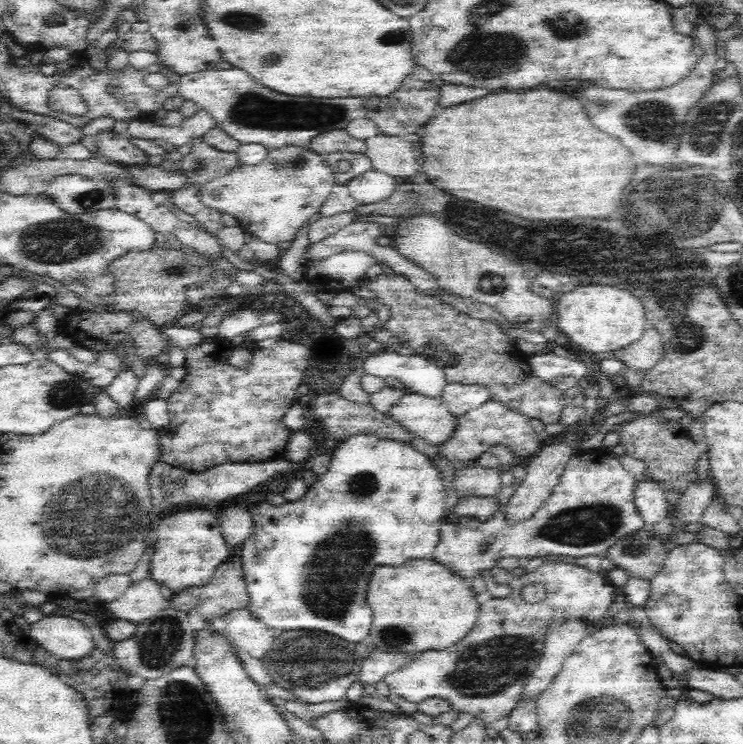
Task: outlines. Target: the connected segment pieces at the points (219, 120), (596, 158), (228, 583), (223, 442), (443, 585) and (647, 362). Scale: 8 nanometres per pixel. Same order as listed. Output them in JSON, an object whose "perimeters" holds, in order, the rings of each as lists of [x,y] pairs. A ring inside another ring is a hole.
{"perimeters":[[[[240,68],[206,69],[180,75],[179,94],[185,101],[197,104],[199,110],[206,110],[221,128],[240,144],[261,144],[269,151],[285,146],[310,149],[311,140],[329,130],[345,129],[350,122],[367,118],[367,97],[362,98],[306,98],[306,96],[284,96],[275,90],[260,86],[253,78],[248,78]]],[[[536,88],[536,90],[528,90],[528,92],[498,92],[498,94],[488,94],[476,102],[464,102],[454,108],[443,108],[438,110],[436,116],[429,122],[422,125],[417,133],[423,154],[421,170],[428,176],[428,185],[440,189],[450,196],[456,196],[460,200],[470,200],[470,202],[476,202],[476,204],[482,204],[488,208],[496,208],[496,210],[508,212],[514,216],[522,216],[528,220],[608,218],[618,210],[622,192],[628,186],[628,182],[634,178],[634,168],[636,168],[636,164],[632,162],[632,154],[618,138],[612,138],[592,126],[592,122],[586,116],[586,110],[578,98],[572,98],[572,96],[554,92],[554,90],[546,90],[546,88]]],[[[233,552],[230,559],[223,562],[216,568],[212,580],[204,586],[196,587],[194,590],[182,590],[182,592],[172,592],[170,607],[184,611],[185,613],[198,612],[206,621],[219,624],[227,612],[249,606],[249,596],[244,580],[241,557]]],[[[215,336],[209,337],[210,342],[185,350],[186,378],[179,388],[166,400],[170,424],[166,429],[157,431],[159,434],[160,460],[174,468],[200,473],[208,468],[225,463],[265,462],[281,458],[286,444],[290,440],[292,429],[282,424],[284,414],[295,403],[300,384],[303,384],[314,372],[310,368],[310,352],[304,344],[296,342],[276,342],[268,350],[259,350],[252,354],[252,362],[246,370],[240,370],[229,364],[230,356],[237,350],[230,340]]],[[[432,560],[402,566],[378,566],[368,582],[368,604],[374,612],[370,640],[384,652],[421,653],[459,643],[476,624],[480,605],[470,584]]],[[[648,327],[638,342],[634,342],[634,344],[630,344],[627,348],[614,352],[614,357],[622,361],[628,367],[628,370],[644,374],[646,371],[654,368],[663,358],[663,340],[656,328]]]]}

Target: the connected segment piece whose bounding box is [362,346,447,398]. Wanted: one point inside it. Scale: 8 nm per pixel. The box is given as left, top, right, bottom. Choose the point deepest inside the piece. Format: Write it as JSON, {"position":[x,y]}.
{"position":[420,375]}

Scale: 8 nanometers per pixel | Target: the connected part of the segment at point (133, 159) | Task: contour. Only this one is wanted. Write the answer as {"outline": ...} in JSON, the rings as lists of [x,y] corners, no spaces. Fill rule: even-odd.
{"outline":[[[114,130],[98,133],[97,147],[98,154],[104,156],[106,162],[126,167],[148,165],[148,155]]]}

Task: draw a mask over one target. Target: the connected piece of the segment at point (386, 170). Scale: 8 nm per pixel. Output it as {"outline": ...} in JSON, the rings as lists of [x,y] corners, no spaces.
{"outline":[[[376,135],[365,140],[365,155],[370,159],[372,168],[378,172],[396,177],[400,181],[416,175],[416,155],[413,142],[402,137]]]}

